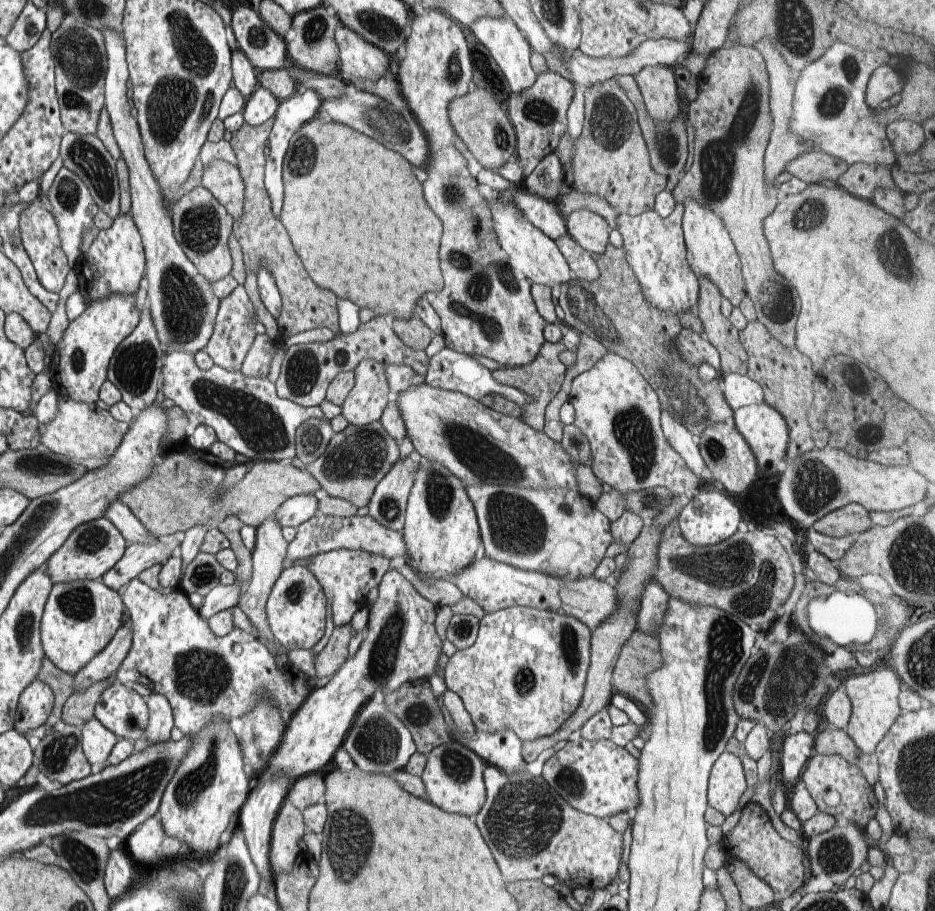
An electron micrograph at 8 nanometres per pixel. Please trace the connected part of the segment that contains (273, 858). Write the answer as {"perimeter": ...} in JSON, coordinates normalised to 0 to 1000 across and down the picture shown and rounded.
{"perimeter":[[[305,877],[291,908],[288,945],[293,960],[309,958],[322,935],[321,926],[327,911],[323,890]]]}

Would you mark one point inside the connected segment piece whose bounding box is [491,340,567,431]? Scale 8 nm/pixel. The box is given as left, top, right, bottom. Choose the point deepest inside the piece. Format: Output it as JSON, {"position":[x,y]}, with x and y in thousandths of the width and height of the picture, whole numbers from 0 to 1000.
{"position":[580,415]}

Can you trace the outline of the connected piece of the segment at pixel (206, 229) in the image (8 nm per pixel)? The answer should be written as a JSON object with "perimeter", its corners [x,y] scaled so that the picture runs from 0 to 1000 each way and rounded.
{"perimeter":[[[212,204],[196,212],[185,224],[184,240],[185,256],[190,268],[216,303],[228,311],[247,301],[249,283],[245,261],[249,256],[250,241],[220,205]]]}

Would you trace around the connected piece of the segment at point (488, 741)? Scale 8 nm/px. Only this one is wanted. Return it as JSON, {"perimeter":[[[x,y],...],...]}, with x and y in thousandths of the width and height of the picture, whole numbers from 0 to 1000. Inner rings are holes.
{"perimeter":[[[479,756],[475,762],[475,773],[481,780],[483,793],[488,796],[488,804],[482,804],[483,811],[506,823],[518,836],[536,843],[542,849],[555,849],[563,845],[559,831],[559,814],[548,802],[529,804],[527,807],[512,802],[504,791],[503,785],[496,775],[495,768],[484,757]]]}

